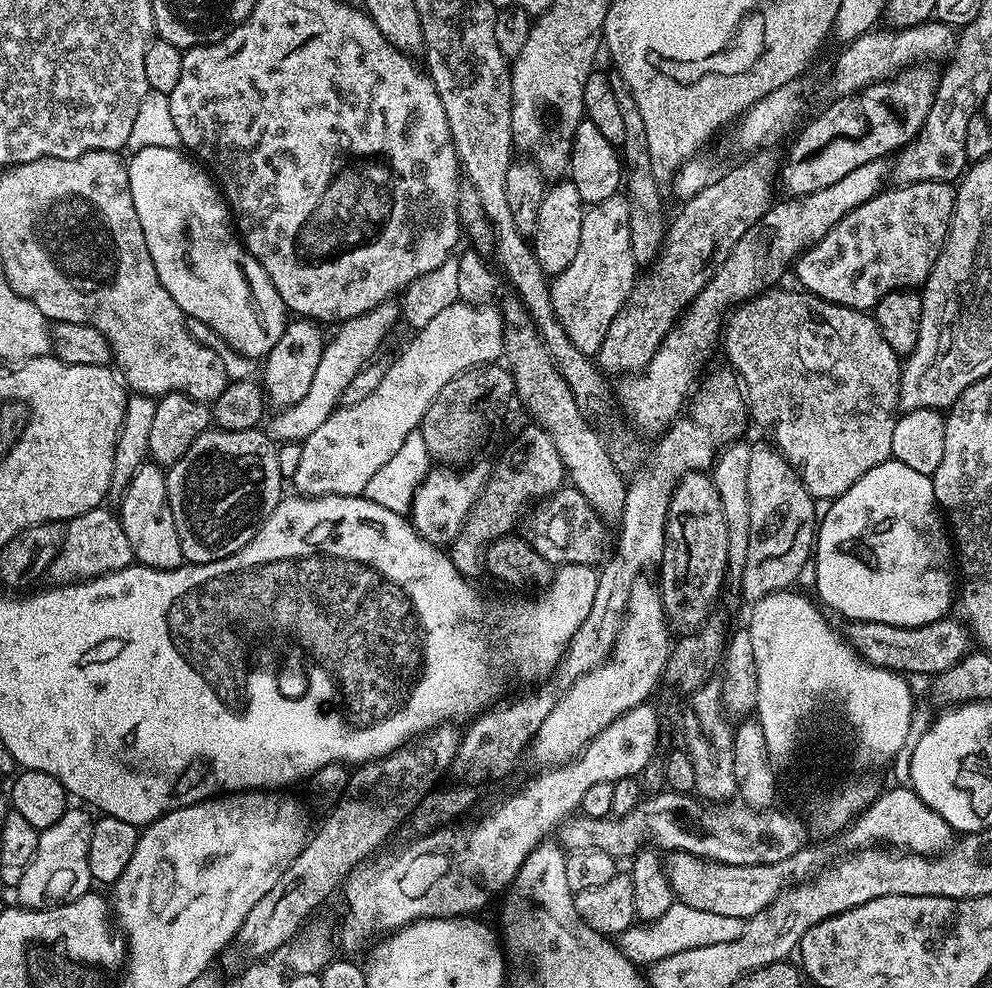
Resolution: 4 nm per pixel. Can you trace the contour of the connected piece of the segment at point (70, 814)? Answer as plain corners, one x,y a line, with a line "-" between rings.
80,806
69,807
62,818
54,822
54,826
40,832
38,850
34,850
34,858
25,866
22,878
14,889
14,895
20,899
17,900
19,907
52,908
56,904
69,904
93,887
88,851
94,816
91,816
91,811
76,807

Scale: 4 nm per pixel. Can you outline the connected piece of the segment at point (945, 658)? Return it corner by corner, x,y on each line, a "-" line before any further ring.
952,618
936,620
922,628
896,627
873,620
853,621
850,626
852,635
849,636
847,643
867,663
894,672
908,670
939,674
950,665
956,664
966,654
968,648
966,646
967,631
959,621
956,623
952,621

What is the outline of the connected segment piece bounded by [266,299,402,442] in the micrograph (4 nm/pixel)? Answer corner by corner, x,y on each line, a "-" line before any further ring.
384,300
373,303
371,306
357,312
347,319
339,321
337,330
333,336
327,337
324,349
322,350
322,362
318,362
318,370
314,370
314,382
310,382
307,392
299,400
292,404
281,407
280,412
272,421
269,419
266,424
268,436
274,442
302,442
330,414
335,412
338,405
345,399
344,391
350,382
369,363
368,360
380,348
380,343
388,336
388,331
401,319
401,305
396,300

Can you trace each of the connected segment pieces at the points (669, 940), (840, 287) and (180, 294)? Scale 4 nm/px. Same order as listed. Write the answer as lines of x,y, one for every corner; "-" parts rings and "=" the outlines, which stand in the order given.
674,900
662,917
651,924
633,924
621,933
619,947
632,964
644,968
653,965
668,956
682,951
706,947
724,942
736,941
742,934
745,919
722,916
710,911
698,910
=
918,180
896,187
900,188
892,188
889,192
878,191
862,206
847,212
818,243
799,257
795,268
797,267
796,276
800,279
801,289
813,296
820,296
831,304
872,310
886,294
912,290
923,285
948,236
956,193
953,185
943,180
=
149,146
140,149
131,159
127,161
128,185
132,190
135,209
138,210
142,230
146,234
146,244
162,286
166,286
166,290
170,290
170,294
176,297
185,317
193,321
196,319
200,324
208,320
209,326
234,351
241,352
244,356
252,356
257,352
260,358
267,357
278,338
282,338
286,309
278,290
274,290
274,282
270,282
266,270
262,270
262,266
248,253
234,231
228,217
228,201
224,199
217,181
179,147

